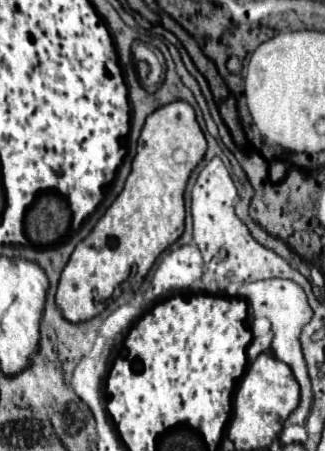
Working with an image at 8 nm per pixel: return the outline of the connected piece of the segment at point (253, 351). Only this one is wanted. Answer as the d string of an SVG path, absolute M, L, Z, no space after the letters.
M269 331L269 335L255 337L255 339L251 341L251 345L249 345L249 349L247 349L247 357L249 357L249 361L253 361L253 359L255 359L259 353L265 353L265 351L269 351L271 337L273 337L273 333Z

